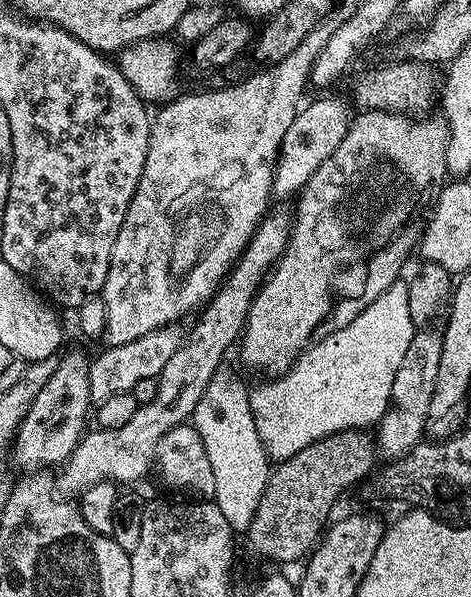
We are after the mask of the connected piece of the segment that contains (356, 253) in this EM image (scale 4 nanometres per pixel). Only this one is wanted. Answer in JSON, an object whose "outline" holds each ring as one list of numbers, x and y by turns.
{"outline":[[365,110,352,119,350,127,347,128,346,135,343,140,339,141,339,146,335,148,335,152,327,157,315,169,314,174,300,190,295,198,295,213,293,216,293,225,289,232,289,243,285,248,285,253,277,262,277,265,269,271,268,278,265,279,263,285,257,289,255,300,249,308,249,315,245,320,243,333,239,338,239,350,241,346,241,362,245,366,250,366,253,370,266,370,266,375,275,376,284,373,301,357,303,351,310,345,313,333,321,326,320,333,322,335,334,334,337,330,342,330,347,324,351,324,353,314,362,314,364,310,371,305,381,295,382,287,369,286,369,281,373,278,373,273,377,270,381,258,385,258,390,254,393,258,405,258,409,253,414,253,415,247,419,242,419,234,415,229,412,230,409,225,436,202,441,187,446,185,447,171,445,168,445,153,447,152,447,136,449,135,449,127,445,125,440,117,434,116,413,117,407,114,393,114,390,110]]}

